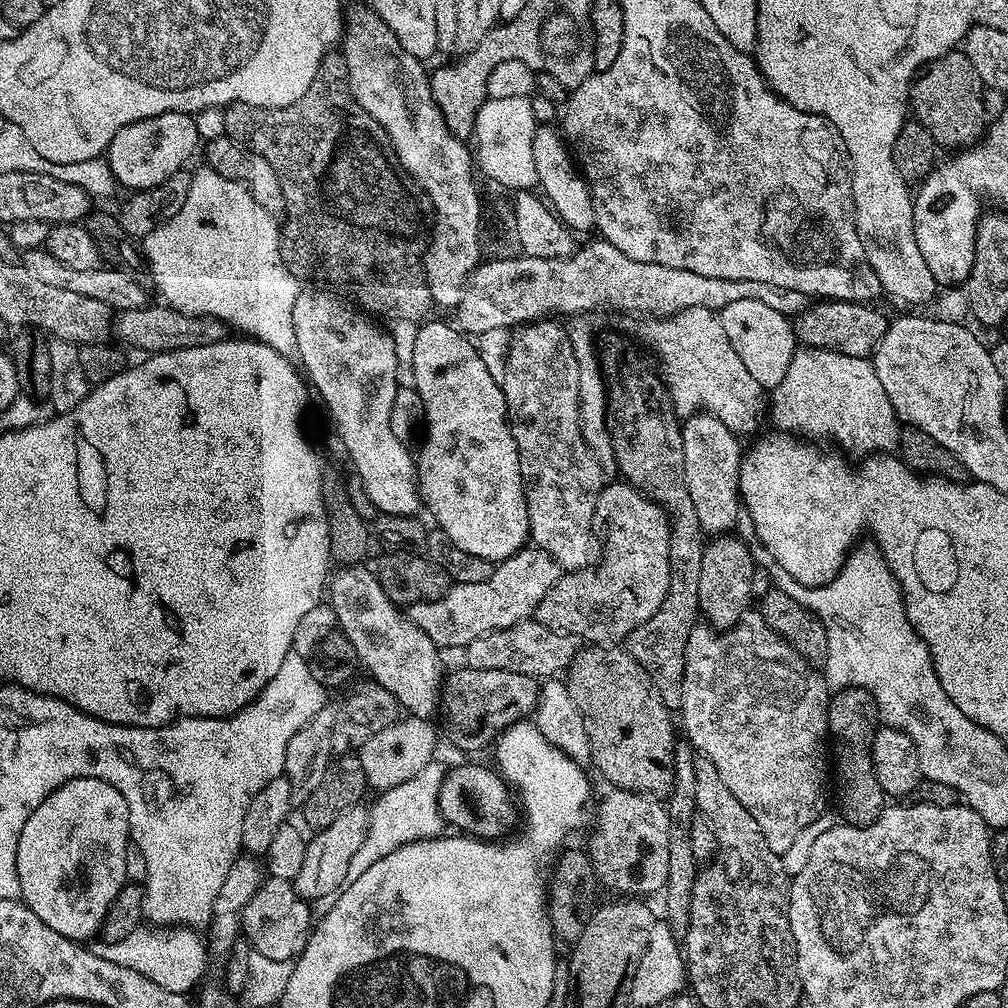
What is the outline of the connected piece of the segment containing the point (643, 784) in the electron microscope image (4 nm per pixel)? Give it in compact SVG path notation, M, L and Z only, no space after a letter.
M584 646L566 669L566 683L570 698L574 698L578 706L578 714L582 714L582 726L586 726L586 734L590 738L591 763L596 764L597 770L612 783L611 787L622 792L667 793L672 787L678 737L672 729L673 713L665 706L644 667L623 647Z

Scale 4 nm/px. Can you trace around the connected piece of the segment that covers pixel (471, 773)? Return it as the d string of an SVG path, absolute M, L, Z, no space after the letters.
M482 764L449 767L438 794L438 806L445 821L451 826L453 824L457 833L495 841L517 827L518 804L514 799L513 789L504 783L504 777L499 771L489 768Z

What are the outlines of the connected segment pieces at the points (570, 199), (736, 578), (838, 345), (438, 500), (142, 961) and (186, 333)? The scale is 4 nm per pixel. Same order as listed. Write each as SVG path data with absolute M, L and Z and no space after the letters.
M537 127L534 134L534 170L538 170L536 183L543 199L560 217L565 227L573 233L593 231L596 228L592 195L584 181L581 169L574 163L574 157L561 133L552 128Z
M724 534L705 543L702 574L698 578L698 602L700 616L709 628L717 630L732 628L740 623L745 612L749 611L751 604L748 603L753 603L754 600L752 574L758 568L758 564L752 561L752 556L753 549L732 534Z
M824 300L813 303L795 317L794 329L795 337L801 345L868 358L876 351L876 344L886 334L889 323L889 317L884 317L876 306L855 304L853 300Z
M440 318L429 320L429 324L421 323L417 330L413 366L415 390L421 395L424 407L423 432L425 426L428 427L416 461L420 499L426 512L428 508L429 514L436 519L435 527L450 534L454 546L466 550L466 554L478 554L478 558L493 562L508 560L529 543L530 518L518 462L518 446L508 428L501 381L486 370L479 347L459 327L443 324L444 320Z
M141 926L134 934L122 938L122 942L97 943L94 951L106 962L136 970L166 990L188 994L192 987L195 989L201 983L199 980L204 976L204 963L210 957L205 937L201 933L200 937L196 932L199 931L188 926Z
M167 306L152 307L135 308L129 312L119 311L115 315L114 336L121 340L119 343L125 349L137 348L138 351L144 352L140 354L155 354L194 346L210 346L229 339L229 329L223 320L215 316L187 316Z

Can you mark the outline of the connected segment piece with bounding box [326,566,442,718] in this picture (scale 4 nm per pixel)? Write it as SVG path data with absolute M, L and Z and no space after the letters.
M364 566L337 567L326 585L326 600L336 616L339 631L354 646L357 661L362 668L364 664L372 675L369 677L394 694L405 713L416 718L432 718L435 712L437 715L442 700L441 649L389 600L375 571L367 572Z

